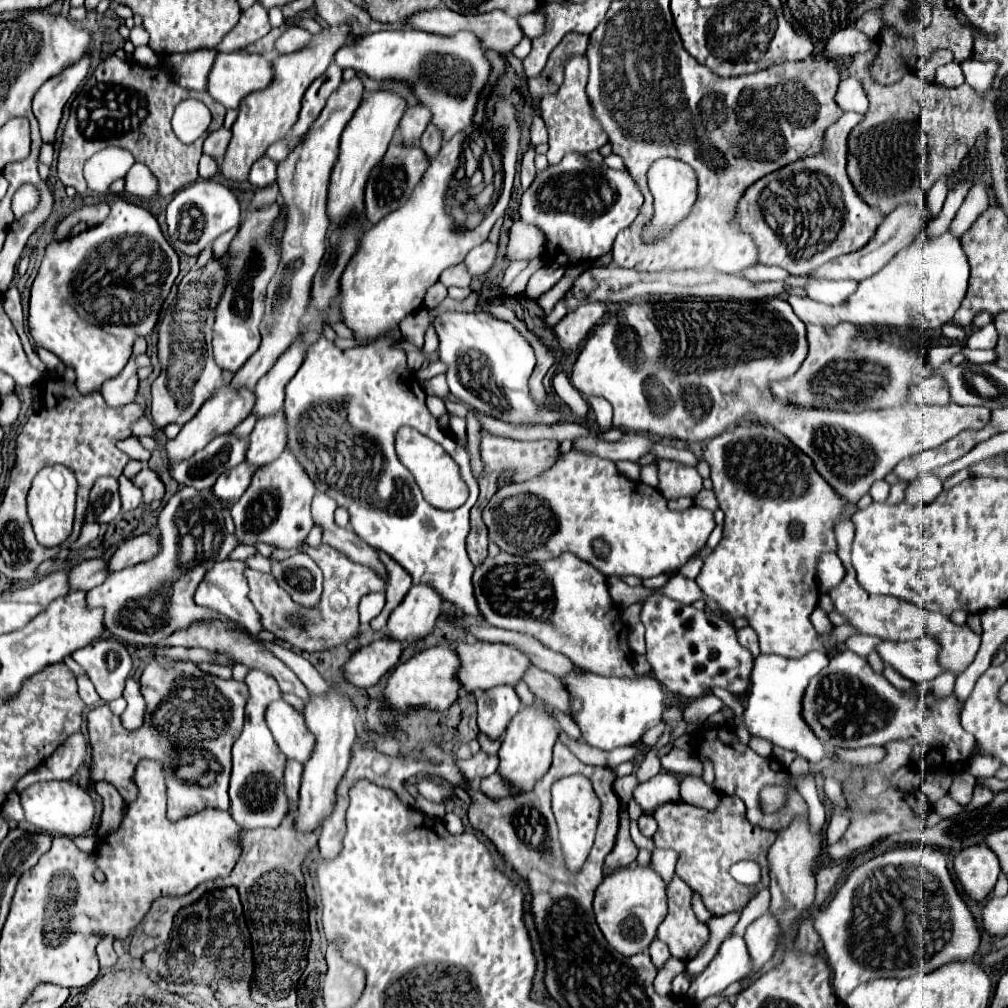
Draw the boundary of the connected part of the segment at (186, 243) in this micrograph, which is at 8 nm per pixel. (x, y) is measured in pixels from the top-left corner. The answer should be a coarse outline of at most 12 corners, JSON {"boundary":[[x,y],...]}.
{"boundary":[[198,179],[168,205],[176,251],[198,255],[240,225],[222,183]]}

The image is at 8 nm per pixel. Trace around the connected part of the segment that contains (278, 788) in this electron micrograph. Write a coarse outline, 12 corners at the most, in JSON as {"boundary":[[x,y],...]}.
{"boundary":[[250,669],[244,731],[232,747],[230,813],[244,829],[288,811],[286,757],[264,721],[280,699]]}

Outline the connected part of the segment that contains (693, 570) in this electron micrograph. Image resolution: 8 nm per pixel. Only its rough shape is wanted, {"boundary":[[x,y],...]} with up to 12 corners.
{"boundary":[[704,547],[694,555],[680,573],[688,579],[696,579],[706,557],[712,553]]}

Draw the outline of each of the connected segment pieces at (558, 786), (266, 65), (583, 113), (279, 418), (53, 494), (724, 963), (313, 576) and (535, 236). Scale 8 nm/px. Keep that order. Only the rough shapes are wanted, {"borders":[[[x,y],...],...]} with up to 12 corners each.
{"borders":[[[570,775],[552,785],[552,811],[566,869],[590,855],[600,813],[592,783]],[[244,51],[218,53],[208,93],[226,109],[272,81],[272,63]],[[586,55],[571,56],[564,81],[540,101],[548,163],[608,143],[586,94]],[[286,415],[258,417],[248,463],[262,467],[286,449]],[[64,465],[34,477],[30,521],[40,543],[72,531],[76,477]],[[730,935],[692,981],[700,1003],[754,969],[744,937]],[[306,553],[272,561],[296,603],[320,601],[322,571]],[[516,221],[504,259],[534,259],[546,251],[544,233]]]}

